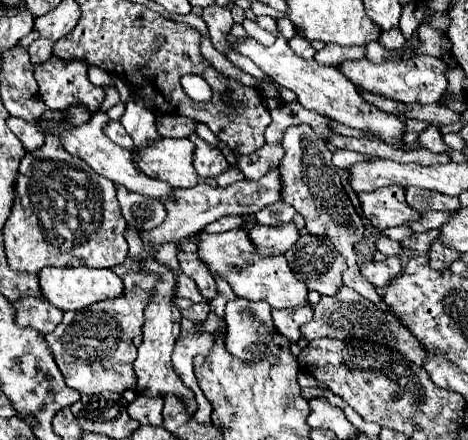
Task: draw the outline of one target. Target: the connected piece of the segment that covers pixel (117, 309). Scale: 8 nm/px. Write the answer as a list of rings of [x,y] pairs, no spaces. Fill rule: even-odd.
[[[132,271],[124,275],[124,295],[118,299],[100,301],[80,309],[76,313],[64,313],[60,325],[46,335],[46,341],[56,357],[56,365],[68,387],[80,395],[98,395],[104,391],[124,393],[126,389],[138,391],[136,373],[132,363],[136,361],[136,347],[132,339],[142,333],[144,307],[150,301],[150,291],[156,285],[152,273]]]

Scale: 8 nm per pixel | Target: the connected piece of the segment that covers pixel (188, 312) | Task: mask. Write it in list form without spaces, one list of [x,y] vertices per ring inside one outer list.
[[[200,303],[200,305],[192,305],[192,307],[188,307],[188,309],[184,309],[182,311],[182,315],[186,317],[186,319],[190,319],[192,323],[196,323],[196,321],[204,321],[206,317],[208,317],[208,303]]]

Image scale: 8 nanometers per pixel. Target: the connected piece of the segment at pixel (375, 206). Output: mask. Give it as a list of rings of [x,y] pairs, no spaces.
[[[390,185],[370,193],[358,193],[358,199],[364,211],[364,219],[378,231],[394,225],[406,225],[420,217],[416,211],[412,211],[412,207],[408,207],[404,189],[400,189],[398,185]]]

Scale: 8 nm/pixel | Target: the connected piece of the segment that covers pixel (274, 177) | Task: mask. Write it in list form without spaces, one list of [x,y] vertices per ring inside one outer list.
[[[270,169],[262,179],[258,181],[238,181],[228,187],[210,187],[206,183],[198,183],[190,189],[174,189],[172,197],[162,197],[162,203],[166,203],[166,221],[152,229],[142,231],[142,237],[148,245],[160,247],[164,243],[178,243],[180,237],[188,237],[196,231],[202,231],[208,223],[224,217],[224,215],[254,215],[256,211],[264,209],[266,205],[272,205],[276,201],[282,201],[282,183],[280,183],[280,171]]]

